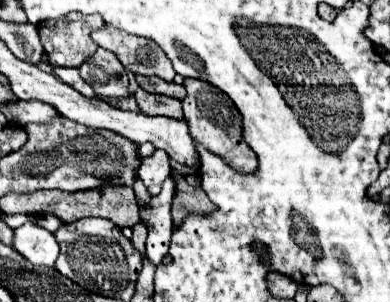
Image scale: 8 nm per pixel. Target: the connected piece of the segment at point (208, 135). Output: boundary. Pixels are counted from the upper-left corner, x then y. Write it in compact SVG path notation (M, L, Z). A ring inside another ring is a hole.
M184 78L184 88L186 88L186 98L182 100L182 110L190 126L190 136L196 142L204 144L208 150L212 150L214 154L220 154L234 170L254 172L258 168L258 160L252 148L242 138L242 122L234 102L222 90L218 90L216 86L204 80Z

